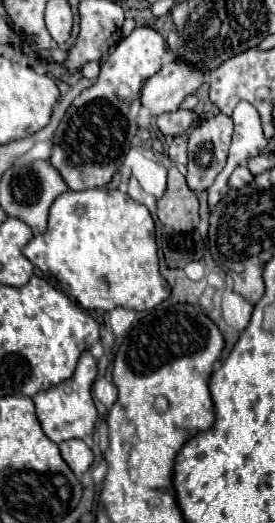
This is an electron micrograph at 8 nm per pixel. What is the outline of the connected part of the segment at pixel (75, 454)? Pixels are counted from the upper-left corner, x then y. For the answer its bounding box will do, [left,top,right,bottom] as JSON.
[59,440,93,476]

